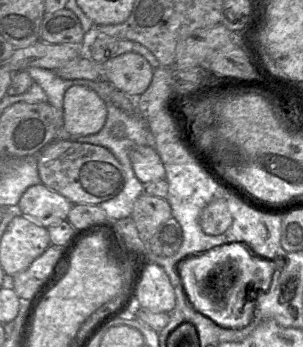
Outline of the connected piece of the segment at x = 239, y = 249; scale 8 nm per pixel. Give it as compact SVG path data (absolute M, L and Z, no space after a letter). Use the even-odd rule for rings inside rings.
M241 243L222 244L203 253L189 255L178 266L191 305L219 326L233 329L244 328L251 323L255 310L254 292L269 289L275 270L274 261L256 255Z

